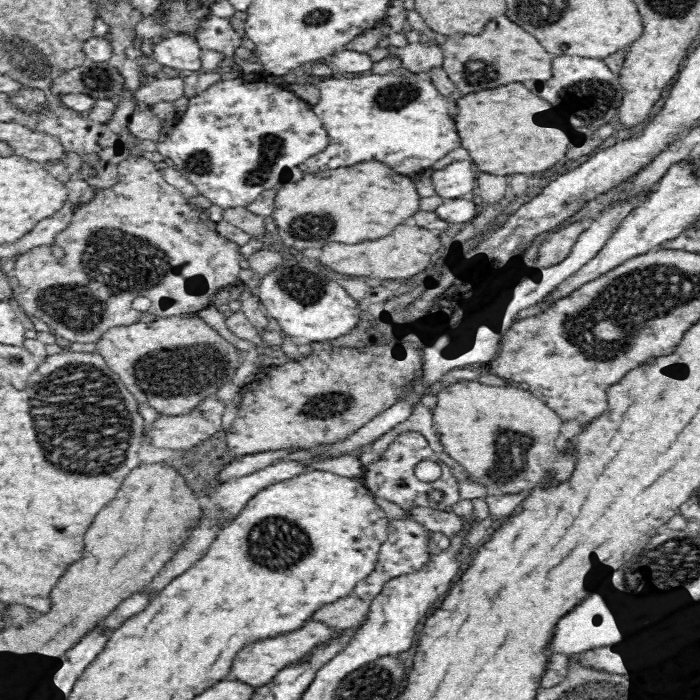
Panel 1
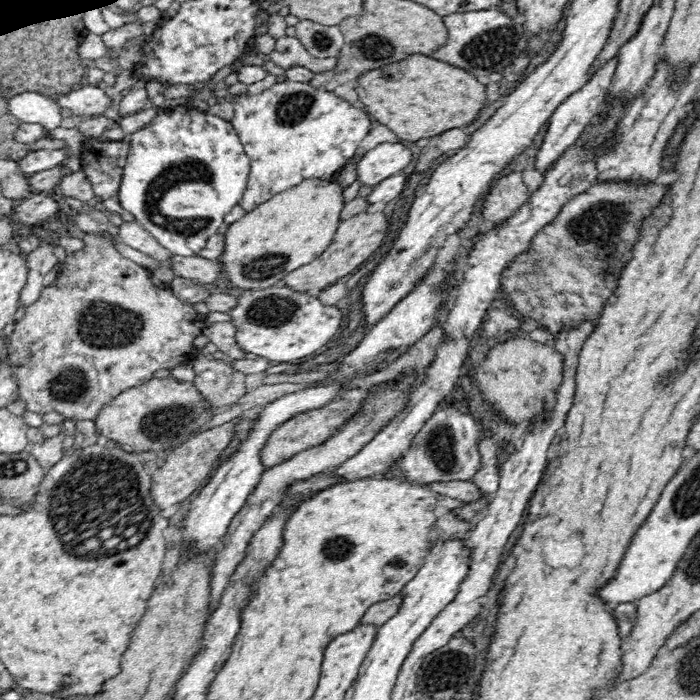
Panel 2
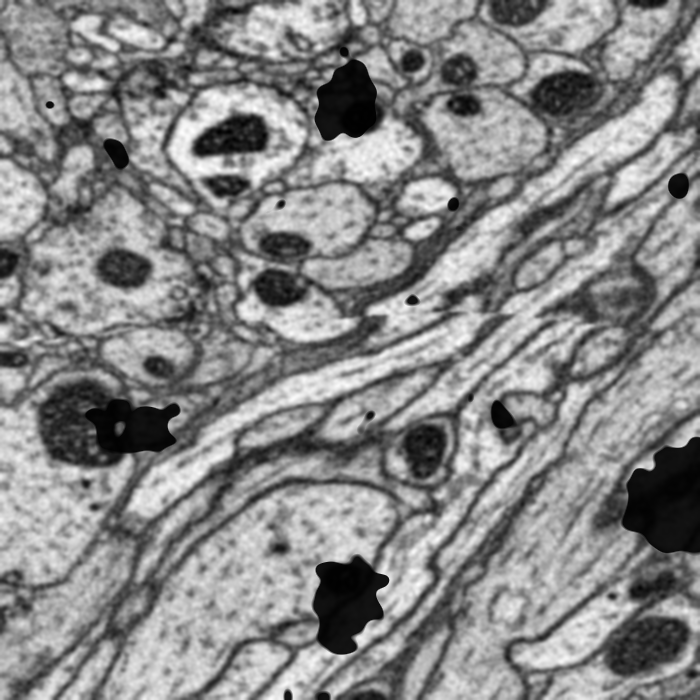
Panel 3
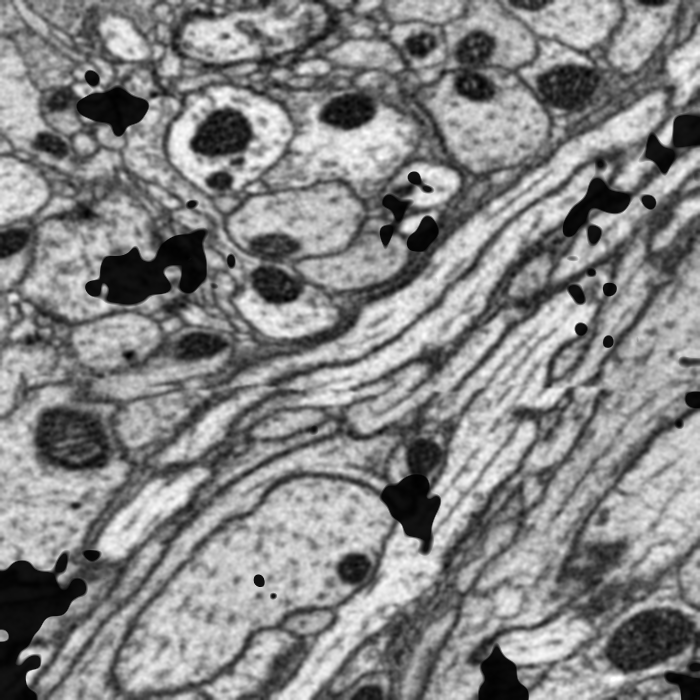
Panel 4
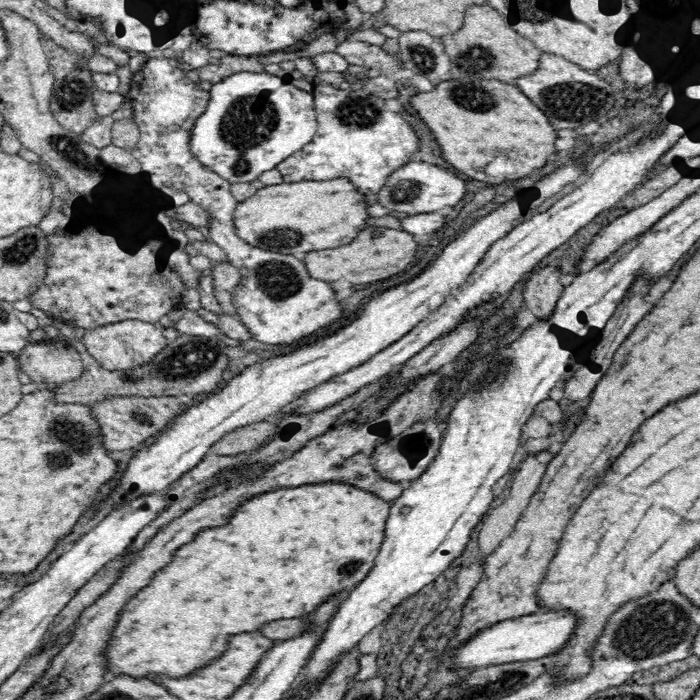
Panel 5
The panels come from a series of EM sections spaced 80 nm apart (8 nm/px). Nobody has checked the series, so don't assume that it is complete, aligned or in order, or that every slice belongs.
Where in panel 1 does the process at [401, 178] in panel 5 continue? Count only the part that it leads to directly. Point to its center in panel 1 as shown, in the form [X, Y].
[453, 182]

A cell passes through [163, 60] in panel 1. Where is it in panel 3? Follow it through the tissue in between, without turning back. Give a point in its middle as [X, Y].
[130, 33]

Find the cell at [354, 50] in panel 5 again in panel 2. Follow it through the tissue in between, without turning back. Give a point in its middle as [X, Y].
[289, 53]

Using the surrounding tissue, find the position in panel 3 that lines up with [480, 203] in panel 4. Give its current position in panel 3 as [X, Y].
[475, 212]

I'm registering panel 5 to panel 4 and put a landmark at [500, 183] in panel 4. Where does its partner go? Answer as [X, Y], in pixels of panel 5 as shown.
[509, 189]

